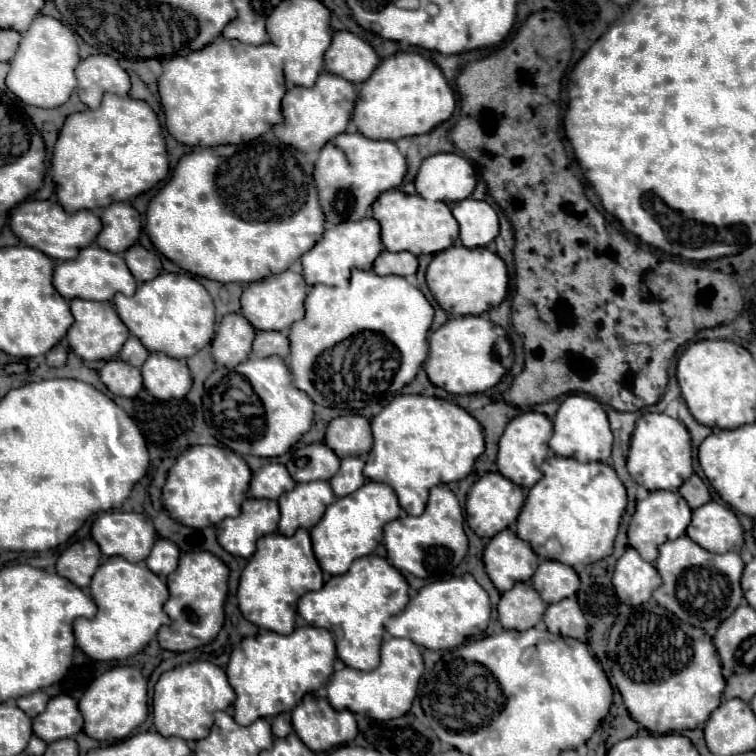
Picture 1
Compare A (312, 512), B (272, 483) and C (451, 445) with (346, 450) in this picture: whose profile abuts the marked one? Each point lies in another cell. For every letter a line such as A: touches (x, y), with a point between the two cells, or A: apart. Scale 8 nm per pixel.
A: apart
B: apart
C: touches (372, 438)

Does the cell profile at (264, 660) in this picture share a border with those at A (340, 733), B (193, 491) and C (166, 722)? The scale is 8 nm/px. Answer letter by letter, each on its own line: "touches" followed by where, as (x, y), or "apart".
A: touches (303, 698)
B: apart
C: touches (230, 686)

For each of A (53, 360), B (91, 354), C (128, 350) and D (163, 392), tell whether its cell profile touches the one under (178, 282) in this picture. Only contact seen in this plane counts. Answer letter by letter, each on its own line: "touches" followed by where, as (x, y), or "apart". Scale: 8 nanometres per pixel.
A: apart
B: touches (120, 318)
C: touches (140, 342)
D: touches (168, 355)

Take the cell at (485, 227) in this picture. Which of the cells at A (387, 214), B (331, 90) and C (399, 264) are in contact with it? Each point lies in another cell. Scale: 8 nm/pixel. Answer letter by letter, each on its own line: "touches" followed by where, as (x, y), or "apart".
A: touches (456, 221)
B: apart
C: apart

